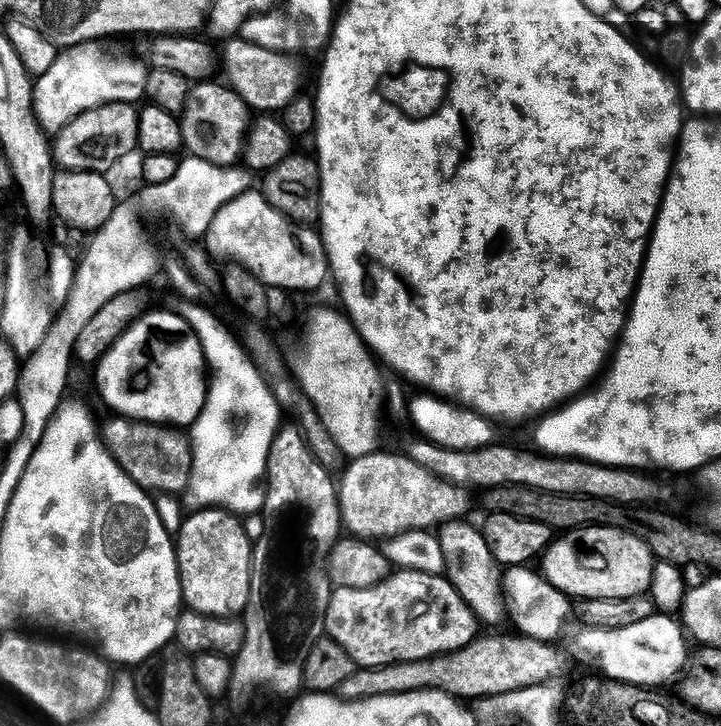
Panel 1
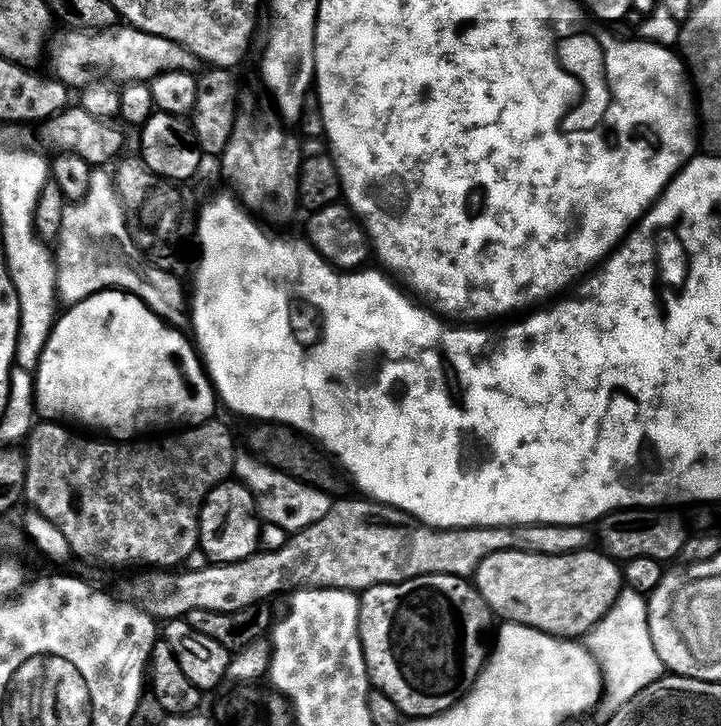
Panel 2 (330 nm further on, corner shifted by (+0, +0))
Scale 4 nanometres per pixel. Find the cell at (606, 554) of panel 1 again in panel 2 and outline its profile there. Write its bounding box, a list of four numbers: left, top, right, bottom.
[474,550,626,641]

